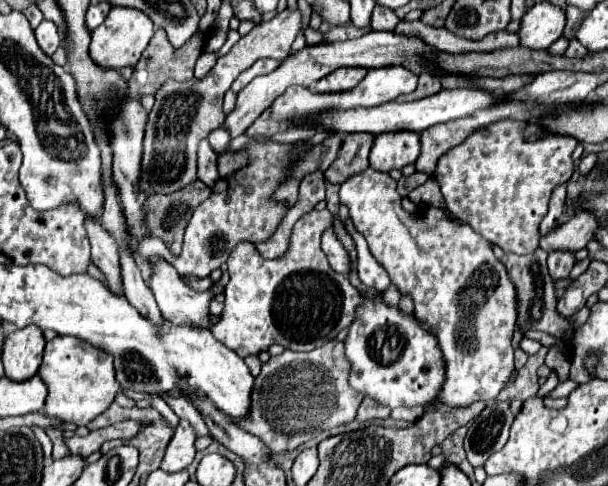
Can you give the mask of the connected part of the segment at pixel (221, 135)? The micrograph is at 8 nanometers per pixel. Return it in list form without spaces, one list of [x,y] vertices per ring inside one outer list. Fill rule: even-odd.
[[[223,127],[217,131],[211,131],[211,135],[209,135],[209,143],[217,155],[223,155],[229,149],[229,141],[231,141],[229,131]]]

